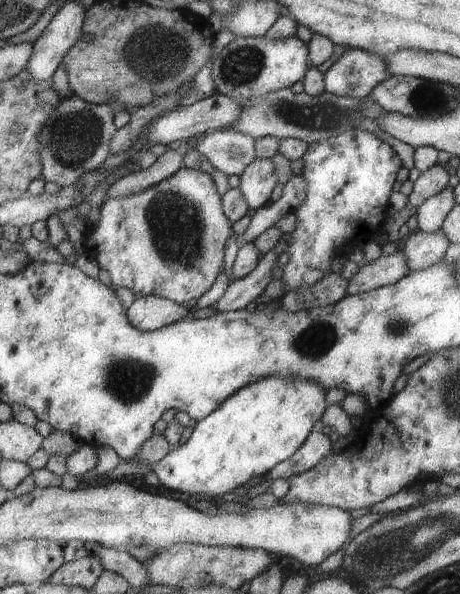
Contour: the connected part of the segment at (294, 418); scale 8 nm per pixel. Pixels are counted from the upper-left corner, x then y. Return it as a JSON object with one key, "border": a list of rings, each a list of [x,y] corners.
{"border":[[[270,376],[261,380],[256,380],[254,383],[241,387],[237,392],[234,392],[230,397],[227,397],[212,413],[206,415],[201,420],[198,420],[193,428],[193,431],[186,440],[180,446],[172,448],[160,461],[153,463],[153,471],[156,473],[158,480],[158,487],[161,487],[164,492],[172,495],[178,495],[178,493],[188,493],[188,495],[199,495],[200,497],[221,497],[227,491],[232,491],[238,485],[244,485],[248,483],[254,476],[262,476],[266,471],[272,469],[274,465],[288,459],[291,453],[294,453],[300,444],[306,439],[306,436],[311,432],[312,424],[321,419],[322,412],[326,405],[324,405],[324,395],[326,390],[319,385],[312,383],[311,381],[304,381],[293,377],[279,378],[276,376]]]}

